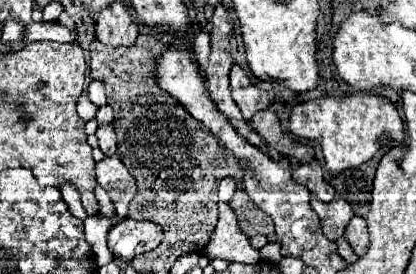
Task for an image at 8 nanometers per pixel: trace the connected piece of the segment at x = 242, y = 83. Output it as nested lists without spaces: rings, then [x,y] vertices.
[[[235,65],[233,69],[231,69],[231,87],[233,89],[237,89],[237,87],[247,87],[251,81],[249,81],[249,77],[245,75],[245,71],[239,67],[239,65]]]

